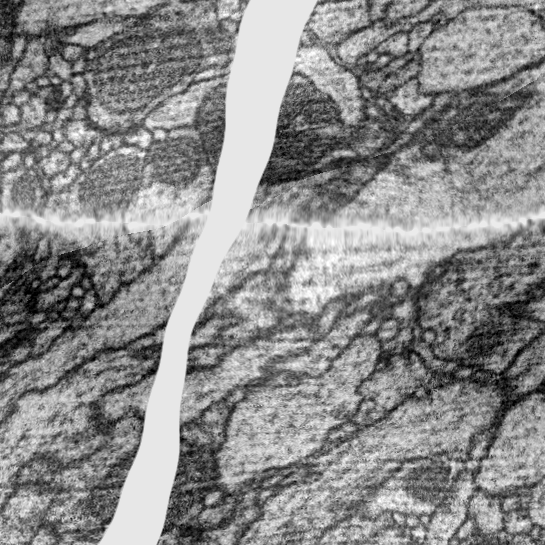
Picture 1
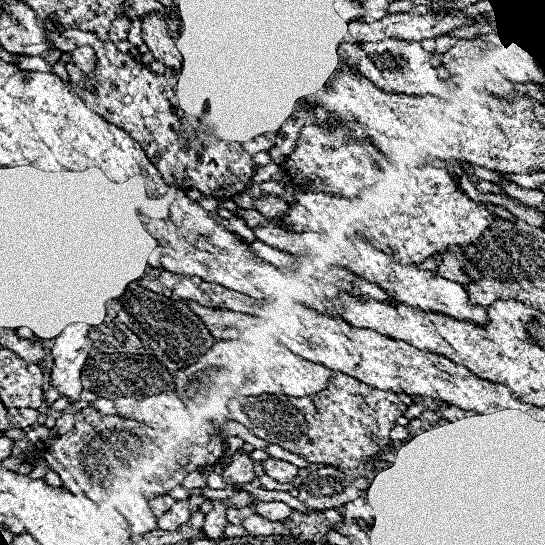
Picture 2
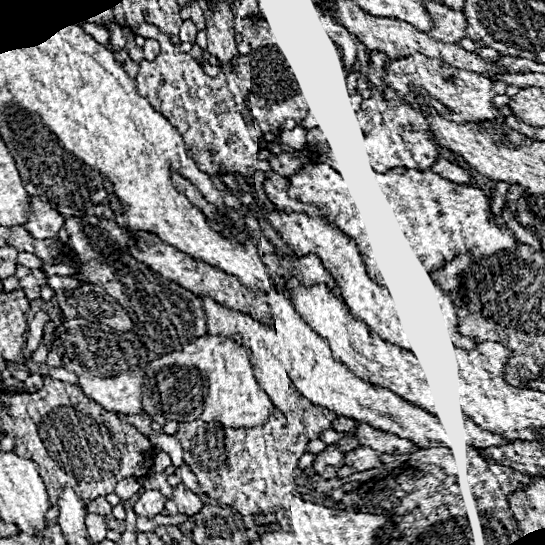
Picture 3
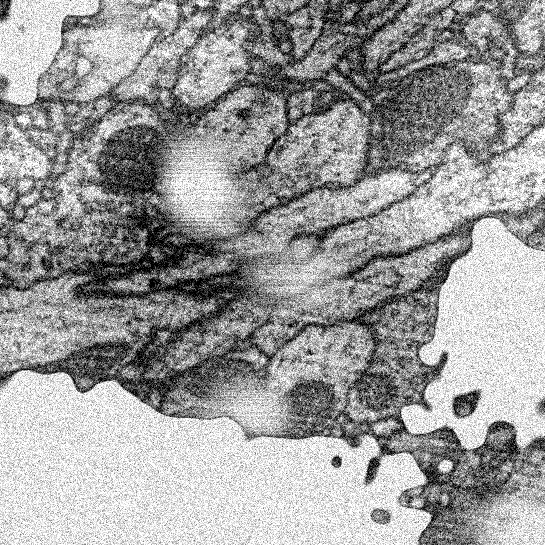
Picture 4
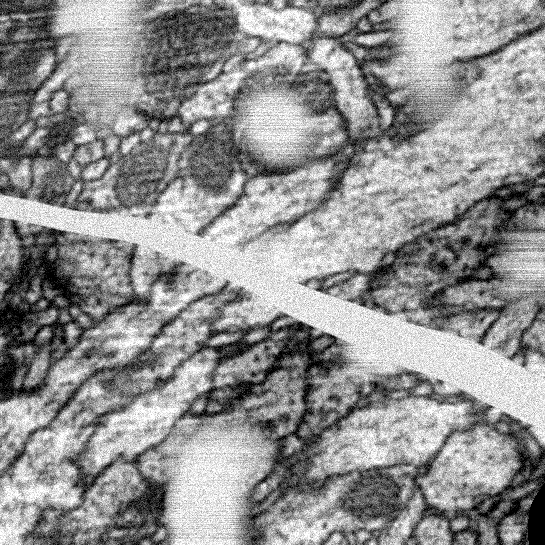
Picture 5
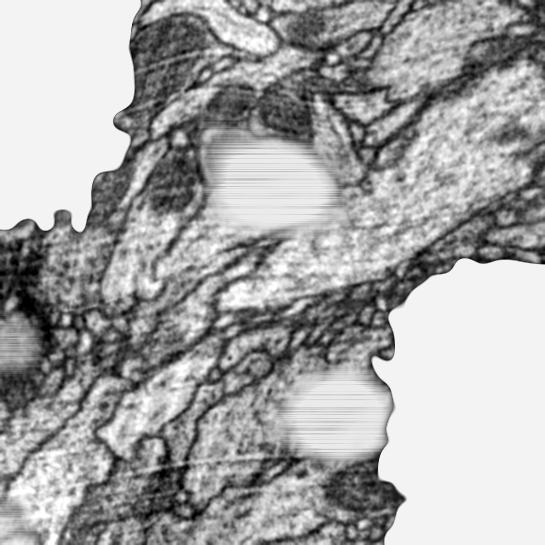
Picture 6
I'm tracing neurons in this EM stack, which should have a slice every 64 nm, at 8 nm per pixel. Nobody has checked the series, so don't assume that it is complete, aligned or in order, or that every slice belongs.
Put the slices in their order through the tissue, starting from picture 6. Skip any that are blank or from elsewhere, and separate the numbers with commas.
6, 5, 1, 2, 3, 4

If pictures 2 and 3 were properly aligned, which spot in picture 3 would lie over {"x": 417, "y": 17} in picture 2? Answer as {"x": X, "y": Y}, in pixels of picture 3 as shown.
{"x": 493, "y": 59}

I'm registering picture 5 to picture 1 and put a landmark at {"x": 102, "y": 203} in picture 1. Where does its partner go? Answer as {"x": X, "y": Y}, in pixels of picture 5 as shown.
{"x": 136, "y": 192}

